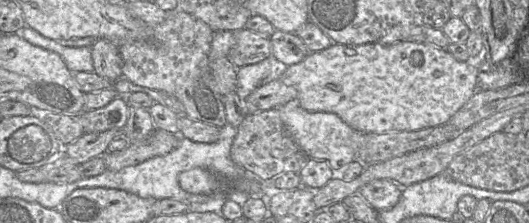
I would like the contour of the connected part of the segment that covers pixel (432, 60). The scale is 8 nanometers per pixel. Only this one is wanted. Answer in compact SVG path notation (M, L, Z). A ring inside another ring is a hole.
M400 40L391 44L332 43L322 51L309 53L299 63L281 68L278 78L297 90L297 102L304 110L334 113L357 132L382 134L446 124L476 92L477 76L474 62L459 61L444 48Z

